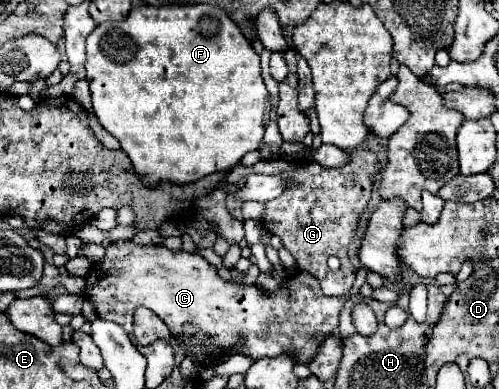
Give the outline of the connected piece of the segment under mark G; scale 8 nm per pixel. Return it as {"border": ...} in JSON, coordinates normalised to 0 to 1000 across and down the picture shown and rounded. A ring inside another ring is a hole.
{"border":[[[711,386],[703,411],[683,432],[647,432],[635,416],[579,416],[571,406],[523,411],[503,432],[479,422],[459,442],[455,468],[475,473],[503,442],[571,458],[579,473],[571,478],[567,499],[531,524],[531,545],[523,555],[527,586],[567,617],[567,632],[595,668],[595,689],[631,710],[655,761],[691,761],[699,756],[715,699],[715,689],[699,674],[699,627],[711,612],[719,555],[743,514],[760,437],[760,411],[747,391]],[[659,658],[675,658],[683,668],[679,694],[667,699],[655,684]]]}

